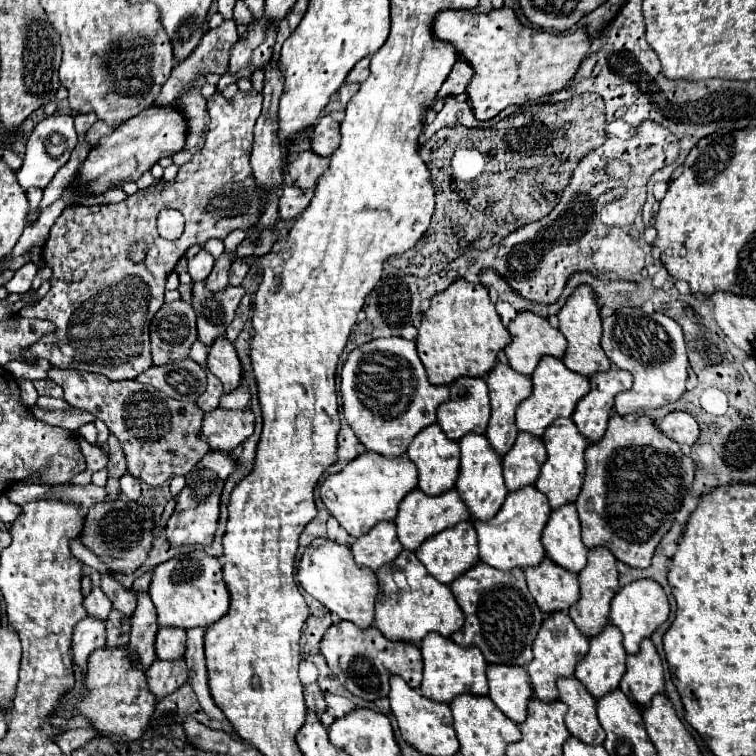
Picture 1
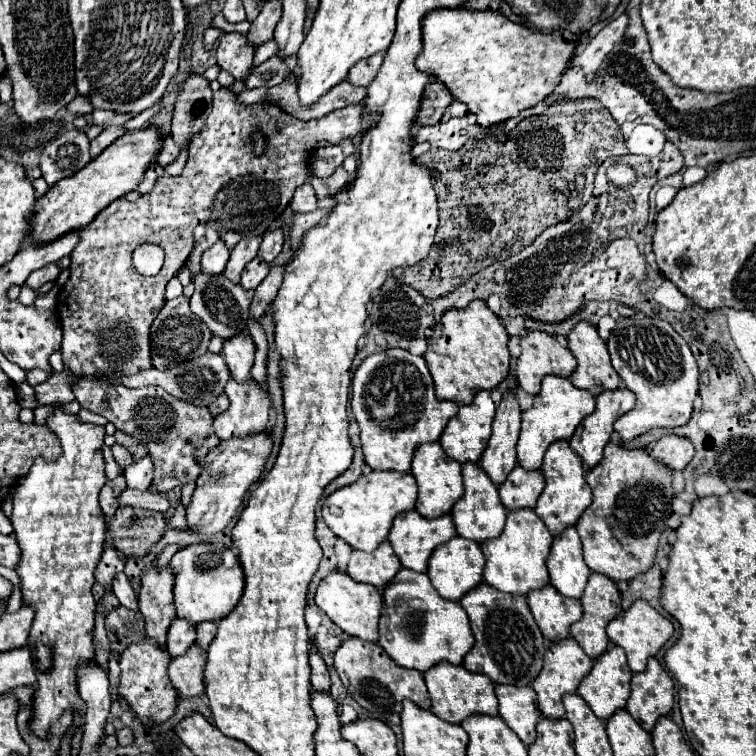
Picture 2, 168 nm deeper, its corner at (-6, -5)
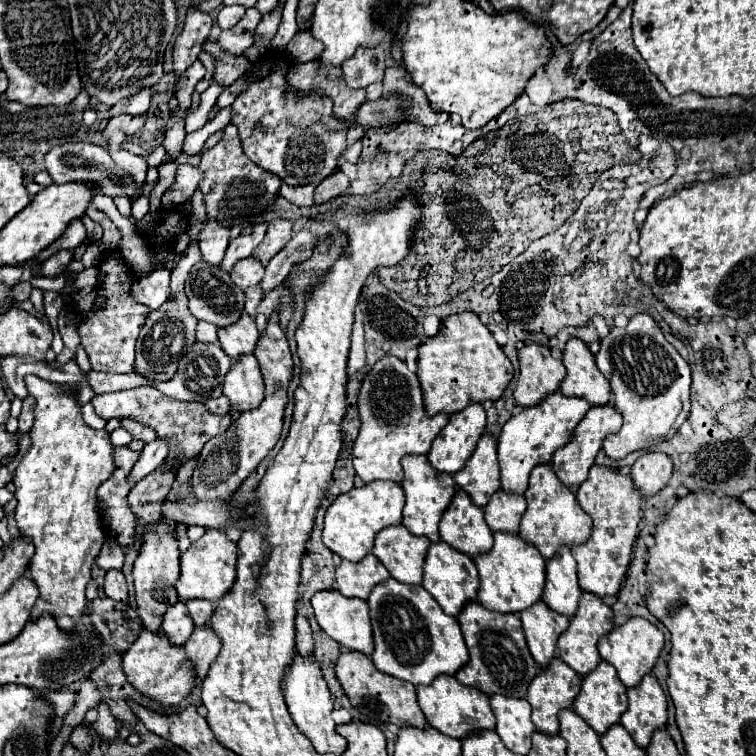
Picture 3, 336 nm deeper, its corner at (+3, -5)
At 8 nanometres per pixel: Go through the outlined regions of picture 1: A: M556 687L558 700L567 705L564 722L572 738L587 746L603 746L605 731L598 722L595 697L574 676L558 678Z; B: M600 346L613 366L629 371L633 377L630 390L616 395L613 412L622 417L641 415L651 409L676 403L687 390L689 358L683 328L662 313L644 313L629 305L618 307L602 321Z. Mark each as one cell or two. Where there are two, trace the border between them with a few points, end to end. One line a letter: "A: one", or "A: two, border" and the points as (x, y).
A: one
B: one

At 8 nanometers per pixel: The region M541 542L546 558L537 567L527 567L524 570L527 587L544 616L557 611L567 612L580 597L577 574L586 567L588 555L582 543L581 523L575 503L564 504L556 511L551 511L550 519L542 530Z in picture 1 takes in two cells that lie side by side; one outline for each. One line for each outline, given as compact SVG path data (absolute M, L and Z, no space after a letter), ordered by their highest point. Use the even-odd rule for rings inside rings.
M575 503L564 504L551 511L550 519L542 530L541 542L546 558L562 570L579 574L586 567L588 550L582 543Z
M545 558L537 567L524 570L527 587L544 616L567 612L580 597L577 574L562 570Z

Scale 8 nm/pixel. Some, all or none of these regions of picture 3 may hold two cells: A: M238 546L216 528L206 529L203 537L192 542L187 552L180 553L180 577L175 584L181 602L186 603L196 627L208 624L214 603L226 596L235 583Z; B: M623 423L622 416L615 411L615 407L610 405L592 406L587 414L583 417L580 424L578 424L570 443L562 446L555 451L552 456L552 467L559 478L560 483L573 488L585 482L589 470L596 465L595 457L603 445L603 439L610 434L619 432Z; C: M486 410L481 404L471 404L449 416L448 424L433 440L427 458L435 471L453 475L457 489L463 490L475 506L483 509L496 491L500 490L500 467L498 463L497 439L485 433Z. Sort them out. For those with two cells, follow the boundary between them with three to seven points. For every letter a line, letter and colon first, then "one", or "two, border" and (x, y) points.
A: two, border (185, 602), (191, 598), (199, 598), (213, 603)
B: one
C: two, border (484, 432), (463, 466), (453, 475)

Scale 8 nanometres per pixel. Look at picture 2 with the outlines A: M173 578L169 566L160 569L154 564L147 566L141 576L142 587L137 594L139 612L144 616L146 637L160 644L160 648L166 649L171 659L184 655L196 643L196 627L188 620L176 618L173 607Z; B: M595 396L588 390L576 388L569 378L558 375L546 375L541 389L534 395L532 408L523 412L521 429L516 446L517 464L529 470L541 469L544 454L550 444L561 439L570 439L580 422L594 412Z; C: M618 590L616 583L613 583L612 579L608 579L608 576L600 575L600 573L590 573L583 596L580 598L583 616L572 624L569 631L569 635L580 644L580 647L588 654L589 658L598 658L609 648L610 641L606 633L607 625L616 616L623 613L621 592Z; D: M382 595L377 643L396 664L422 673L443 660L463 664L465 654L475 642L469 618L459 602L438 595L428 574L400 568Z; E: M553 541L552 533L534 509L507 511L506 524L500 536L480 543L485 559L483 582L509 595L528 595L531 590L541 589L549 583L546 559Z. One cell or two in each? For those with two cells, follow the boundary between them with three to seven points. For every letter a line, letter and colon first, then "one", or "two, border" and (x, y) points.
A: two, border (175, 616), (166, 633), (165, 648)
B: one
C: one
D: one
E: one

